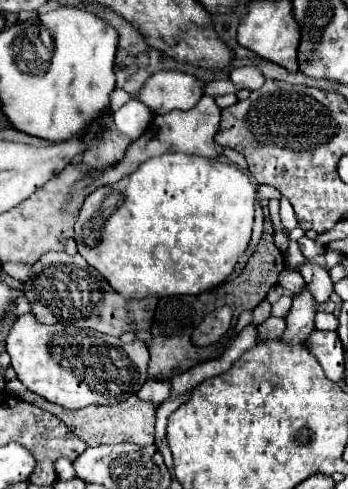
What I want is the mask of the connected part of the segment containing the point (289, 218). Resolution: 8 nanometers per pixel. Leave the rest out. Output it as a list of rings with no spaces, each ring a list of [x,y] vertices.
[[[281,198],[281,222],[285,228],[297,228],[297,216],[287,198]]]

